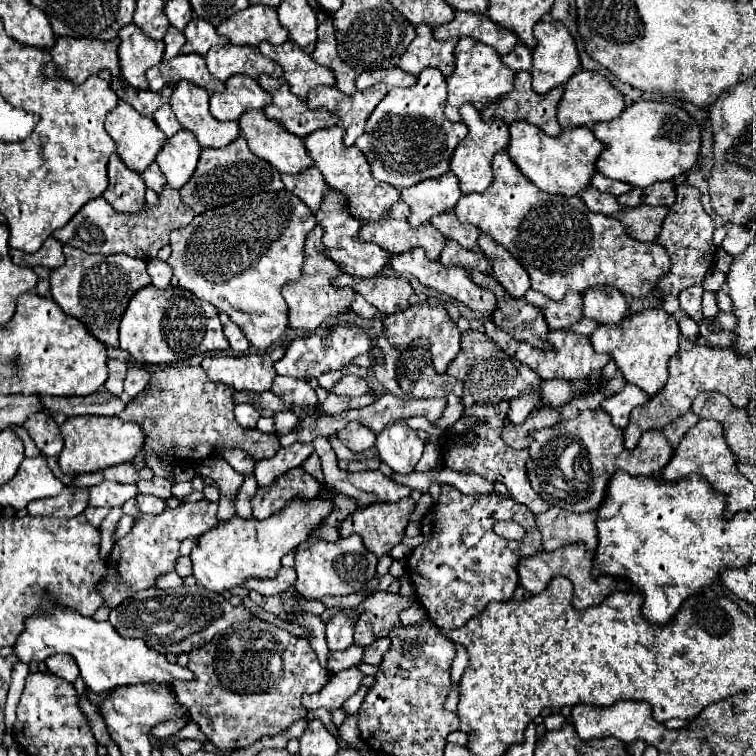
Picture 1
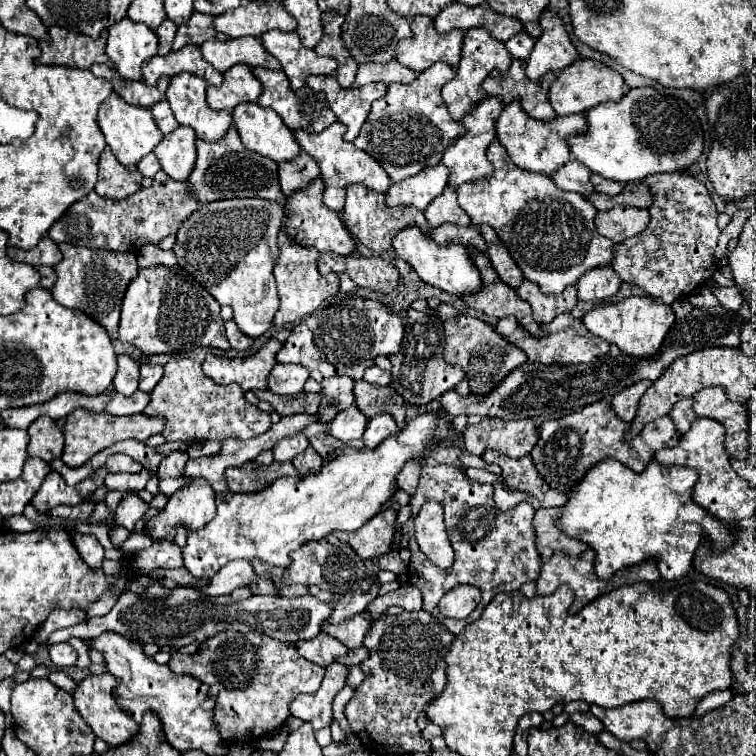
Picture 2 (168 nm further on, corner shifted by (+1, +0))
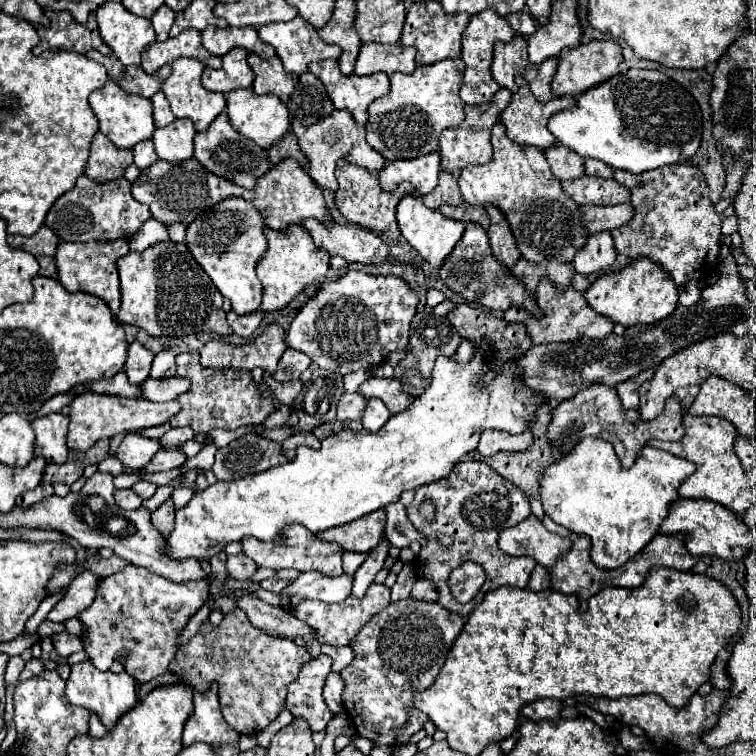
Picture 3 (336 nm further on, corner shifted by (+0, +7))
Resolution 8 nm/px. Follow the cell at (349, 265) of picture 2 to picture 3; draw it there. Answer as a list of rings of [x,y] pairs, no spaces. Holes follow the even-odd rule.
[[[304,219],[302,225],[312,235],[318,249],[330,255],[342,255],[352,263],[382,263],[388,257],[386,243],[360,225],[342,225],[332,221],[330,227],[318,219]]]

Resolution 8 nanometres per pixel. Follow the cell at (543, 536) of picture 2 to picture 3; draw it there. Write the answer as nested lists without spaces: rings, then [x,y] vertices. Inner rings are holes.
[[[534,515],[516,527],[504,529],[498,543],[500,549],[504,549],[508,555],[528,555],[544,567],[552,567],[556,559],[572,545],[568,537],[546,531],[546,527]]]

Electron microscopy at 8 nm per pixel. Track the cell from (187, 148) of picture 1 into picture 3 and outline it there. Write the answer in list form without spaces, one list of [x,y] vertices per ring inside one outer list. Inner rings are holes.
[[[174,119],[168,127],[154,131],[154,149],[160,159],[180,163],[192,157],[192,139],[194,139],[194,123],[190,119]]]

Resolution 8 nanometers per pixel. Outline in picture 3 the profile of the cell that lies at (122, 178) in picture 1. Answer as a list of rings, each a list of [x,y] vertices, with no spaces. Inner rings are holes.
[[[96,133],[90,147],[90,157],[84,167],[84,175],[96,183],[106,183],[124,175],[124,169],[132,163],[132,151],[112,145],[104,133]]]

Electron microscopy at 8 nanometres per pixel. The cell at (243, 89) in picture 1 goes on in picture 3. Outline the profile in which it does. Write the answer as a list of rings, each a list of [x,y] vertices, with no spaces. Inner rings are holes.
[[[236,47],[222,57],[222,69],[206,67],[202,73],[202,85],[210,91],[228,93],[234,89],[252,87],[252,69],[246,63],[248,51]]]

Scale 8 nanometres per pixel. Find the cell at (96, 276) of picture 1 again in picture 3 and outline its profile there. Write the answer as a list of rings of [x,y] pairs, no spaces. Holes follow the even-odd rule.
[[[116,239],[116,241],[88,241],[88,243],[70,243],[70,241],[60,241],[58,251],[54,255],[56,265],[58,265],[58,279],[64,285],[66,291],[76,293],[90,293],[108,303],[108,307],[114,311],[114,315],[120,309],[120,281],[118,281],[118,271],[116,271],[116,259],[126,255],[130,251],[126,239]]]

